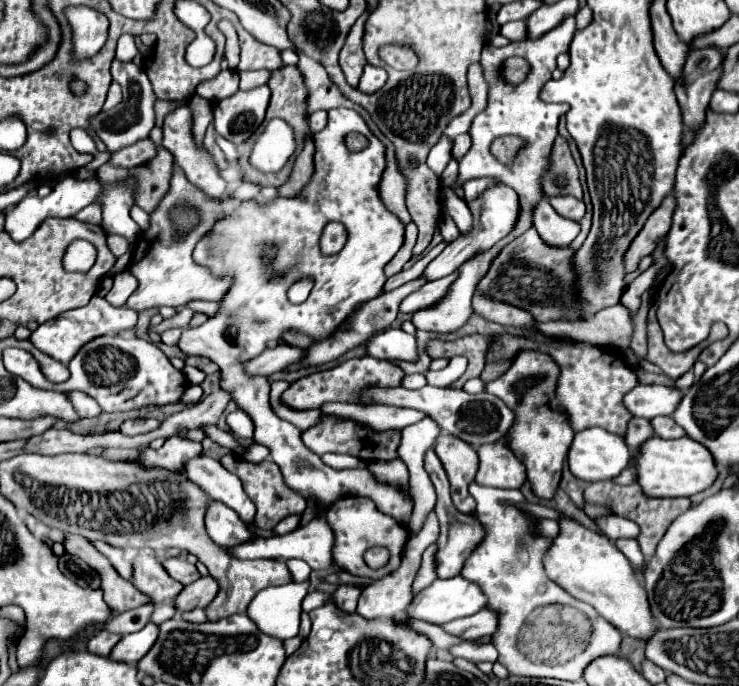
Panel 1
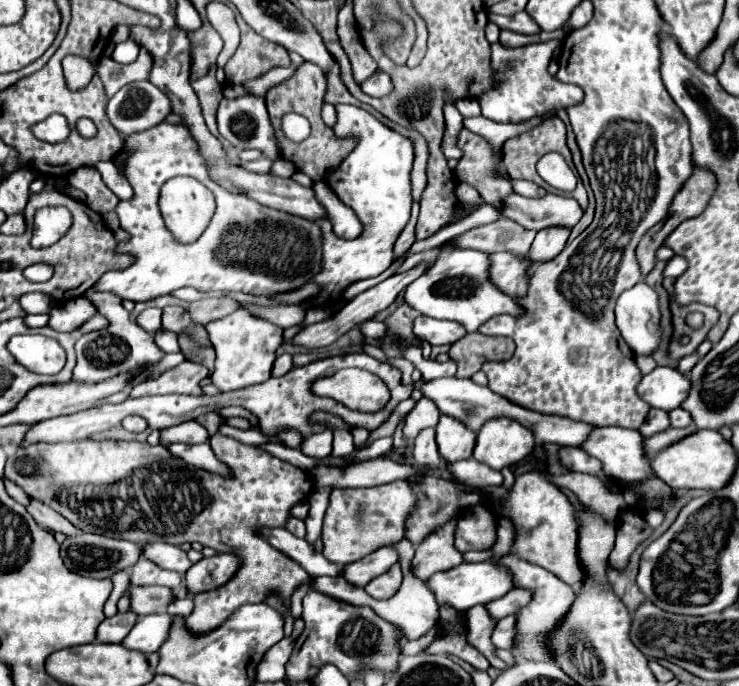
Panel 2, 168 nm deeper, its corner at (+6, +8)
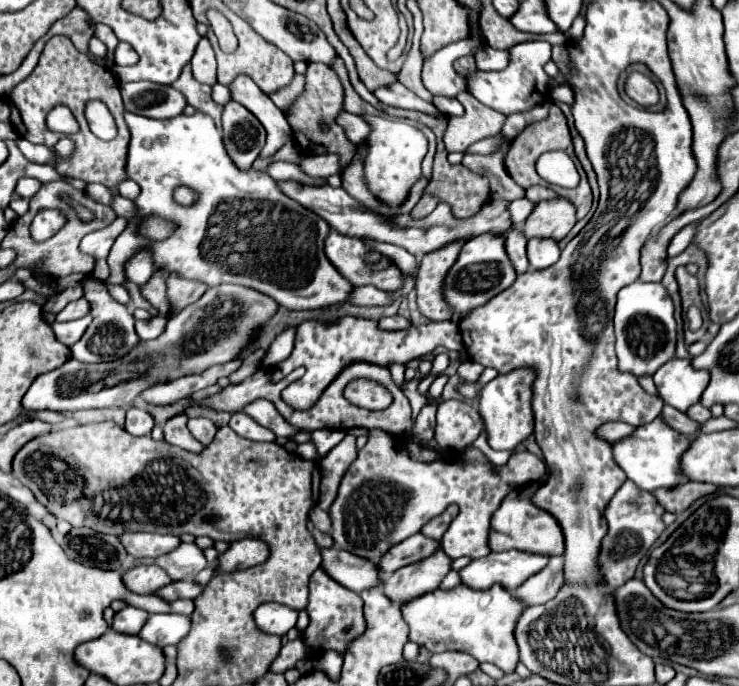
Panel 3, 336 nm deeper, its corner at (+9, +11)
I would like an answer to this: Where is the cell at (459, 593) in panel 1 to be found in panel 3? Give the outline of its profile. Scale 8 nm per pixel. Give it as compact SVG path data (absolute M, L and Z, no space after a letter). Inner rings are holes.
M512 549L504 553L490 553L482 559L472 561L468 567L460 571L460 577L462 583L466 583L472 589L488 589L494 583L500 583L506 589L516 589L530 575L542 571L548 561L548 555Z

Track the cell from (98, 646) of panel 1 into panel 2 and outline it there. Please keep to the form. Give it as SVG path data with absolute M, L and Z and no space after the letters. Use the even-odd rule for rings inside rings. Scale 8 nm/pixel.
M117 612L113 618L105 618L99 624L95 640L103 644L119 644L135 626L135 622L137 622L137 616L133 612L123 612L123 614Z

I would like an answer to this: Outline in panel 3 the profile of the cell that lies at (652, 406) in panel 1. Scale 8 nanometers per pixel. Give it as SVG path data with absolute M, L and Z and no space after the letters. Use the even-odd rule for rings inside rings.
M672 359L654 373L654 383L662 401L678 411L688 411L696 405L708 381L708 369L694 369L690 359Z

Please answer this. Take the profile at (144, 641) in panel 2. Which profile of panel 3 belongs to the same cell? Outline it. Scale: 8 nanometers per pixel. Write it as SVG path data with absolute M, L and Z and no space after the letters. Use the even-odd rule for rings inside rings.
M150 615L138 637L158 647L176 645L190 633L190 625L188 615Z

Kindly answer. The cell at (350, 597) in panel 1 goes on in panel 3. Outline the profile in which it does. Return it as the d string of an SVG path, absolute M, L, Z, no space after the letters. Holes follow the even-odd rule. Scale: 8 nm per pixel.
M416 533L408 537L408 541L402 541L400 545L394 545L382 559L380 559L380 569L384 573L394 573L396 569L404 565L412 565L422 561L424 557L430 557L440 549L440 541L430 539L422 533Z

